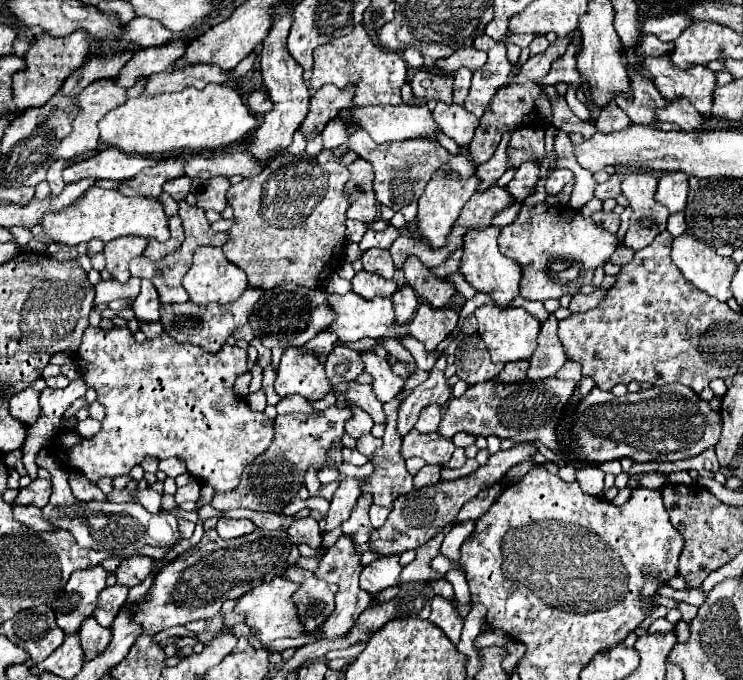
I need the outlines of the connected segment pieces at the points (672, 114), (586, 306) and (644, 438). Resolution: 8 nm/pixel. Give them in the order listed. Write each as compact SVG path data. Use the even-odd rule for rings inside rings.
M688 100L668 102L666 108L658 110L660 122L674 122L682 128L682 132L700 132L704 130L704 118L696 112L696 108Z
M600 288L600 290L596 290L596 292L592 292L592 294L574 294L572 296L572 302L570 302L570 312L572 314L578 314L578 312L586 312L586 310L592 310L594 306L598 306L598 302L602 300L602 296L604 296L606 292Z
M682 384L652 386L634 394L628 392L620 398L612 392L594 388L582 398L576 410L570 454L590 464L626 456L634 462L676 462L714 448L720 440L720 432L722 422L718 410Z

